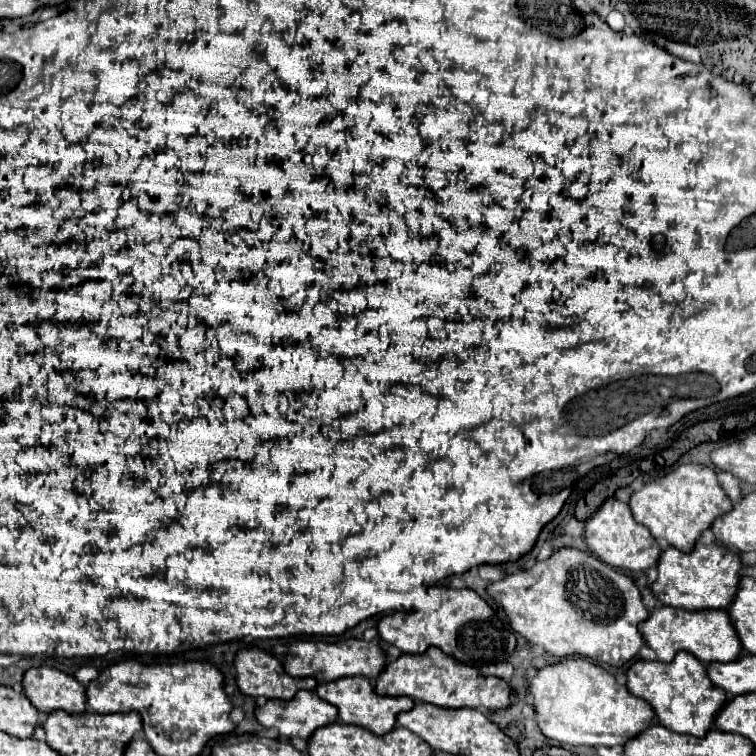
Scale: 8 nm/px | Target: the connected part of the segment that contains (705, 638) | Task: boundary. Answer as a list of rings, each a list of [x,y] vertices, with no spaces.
[[[658,606],[654,612],[650,612],[648,620],[640,624],[640,632],[646,640],[646,644],[658,654],[660,662],[672,662],[676,652],[686,650],[694,654],[700,662],[730,662],[738,660],[742,654],[742,644],[736,634],[736,628],[732,628],[730,616],[726,610],[678,610],[672,606]]]

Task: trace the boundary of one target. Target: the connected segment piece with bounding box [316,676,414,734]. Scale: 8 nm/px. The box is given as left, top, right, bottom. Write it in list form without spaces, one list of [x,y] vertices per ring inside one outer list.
[[[350,676],[350,678],[340,678],[334,682],[326,682],[326,684],[318,684],[316,694],[330,702],[332,706],[338,708],[338,718],[342,724],[354,724],[354,726],[362,726],[374,734],[386,734],[396,726],[396,716],[400,712],[408,712],[410,708],[414,708],[414,700],[412,698],[390,698],[390,696],[380,696],[374,692],[374,684],[370,678],[366,676]]]

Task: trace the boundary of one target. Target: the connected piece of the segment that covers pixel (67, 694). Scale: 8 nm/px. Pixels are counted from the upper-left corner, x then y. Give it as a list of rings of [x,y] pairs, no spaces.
[[[50,666],[30,668],[24,674],[24,694],[40,712],[64,710],[82,714],[86,710],[86,690],[70,674]]]

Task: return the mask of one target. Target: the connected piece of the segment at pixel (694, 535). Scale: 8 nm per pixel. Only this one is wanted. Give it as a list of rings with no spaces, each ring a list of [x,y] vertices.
[[[678,464],[668,476],[652,480],[642,486],[640,492],[634,492],[630,498],[630,508],[636,522],[644,524],[654,538],[664,538],[670,546],[690,552],[696,540],[712,522],[726,512],[730,512],[732,502],[724,494],[714,468],[700,464]]]

